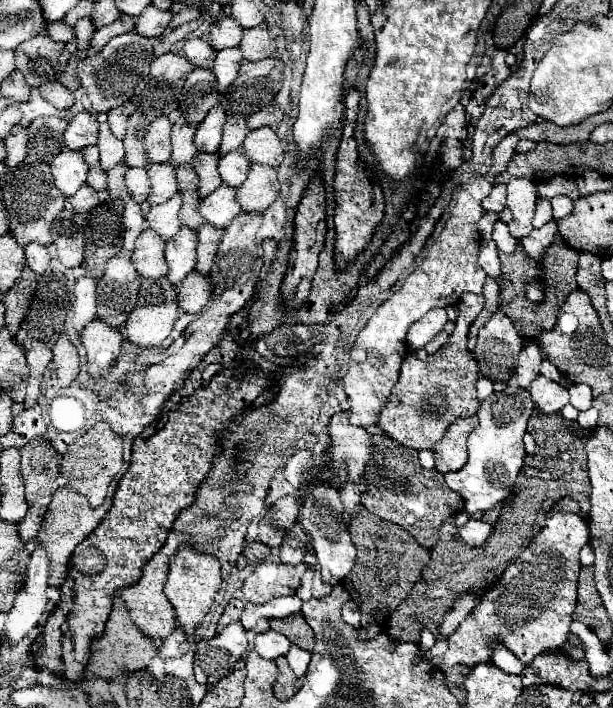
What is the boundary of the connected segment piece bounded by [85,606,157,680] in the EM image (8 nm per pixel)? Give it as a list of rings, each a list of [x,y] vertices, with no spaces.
[[[113,608],[113,618],[107,620],[105,624],[105,632],[103,636],[93,638],[91,644],[91,656],[87,660],[87,674],[93,676],[105,676],[105,680],[115,678],[115,676],[123,676],[125,672],[139,672],[143,668],[147,668],[151,664],[151,660],[157,656],[157,646],[151,642],[151,638],[143,636],[139,626],[135,626],[127,614],[127,608]]]

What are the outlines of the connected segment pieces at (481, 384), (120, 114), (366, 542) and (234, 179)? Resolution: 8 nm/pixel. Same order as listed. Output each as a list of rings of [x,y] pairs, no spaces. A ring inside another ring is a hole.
[[[479,374],[479,380],[477,380],[476,389],[479,400],[485,400],[487,396],[491,396],[491,394],[493,394],[493,382],[491,382],[489,378],[485,378],[485,376],[481,376],[481,374]]]
[[[117,106],[117,108],[113,108],[111,112],[109,112],[109,126],[111,126],[111,132],[117,136],[117,138],[125,138],[125,134],[127,134],[127,120],[129,120],[129,116],[131,116],[131,108],[129,106]]]
[[[359,506],[359,512],[351,518],[349,532],[357,548],[357,558],[351,574],[341,584],[351,594],[351,600],[359,606],[361,622],[373,622],[371,616],[377,610],[393,612],[395,606],[407,598],[411,586],[419,580],[423,566],[429,562],[429,550],[421,548],[405,528],[381,520],[363,506]]]
[[[233,150],[219,160],[219,172],[223,178],[223,184],[239,188],[247,180],[247,172],[251,170],[251,162],[243,158],[243,150]]]

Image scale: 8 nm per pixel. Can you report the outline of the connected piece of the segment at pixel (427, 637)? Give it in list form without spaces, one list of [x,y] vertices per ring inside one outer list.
[[[423,630],[423,632],[421,632],[421,640],[419,640],[419,650],[417,650],[417,662],[423,660],[423,654],[425,654],[433,644],[435,644],[435,636],[433,636],[433,632]]]

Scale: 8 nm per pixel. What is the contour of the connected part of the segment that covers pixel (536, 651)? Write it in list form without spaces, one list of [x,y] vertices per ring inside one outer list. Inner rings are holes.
[[[557,512],[555,516],[547,518],[545,526],[539,530],[539,534],[531,540],[531,544],[507,566],[503,576],[497,580],[497,584],[483,594],[479,606],[461,622],[461,626],[447,638],[449,648],[443,656],[433,658],[433,664],[445,662],[449,666],[463,664],[463,666],[475,666],[481,662],[489,662],[491,646],[489,642],[503,642],[521,662],[529,664],[535,656],[539,656],[545,650],[561,648],[569,634],[571,614],[575,610],[577,602],[577,578],[581,570],[579,562],[579,550],[589,542],[589,526],[585,518],[577,514],[565,514]]]

